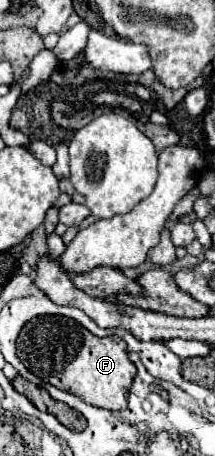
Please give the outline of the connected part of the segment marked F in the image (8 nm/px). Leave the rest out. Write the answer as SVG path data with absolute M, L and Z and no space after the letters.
M42 315L30 319L22 327L16 347L26 369L44 383L68 391L92 407L110 411L126 409L128 389L136 375L136 367L128 359L126 343L120 337L96 337L74 319Z

